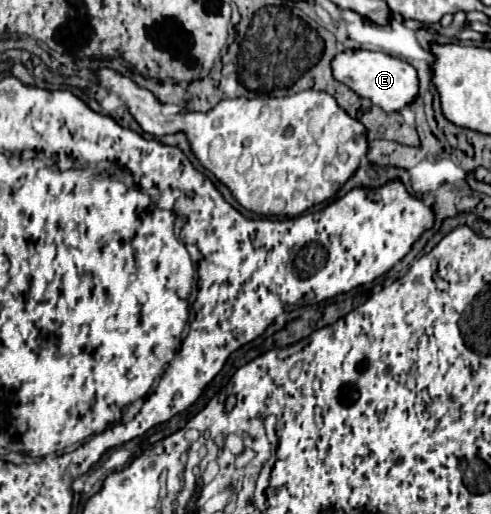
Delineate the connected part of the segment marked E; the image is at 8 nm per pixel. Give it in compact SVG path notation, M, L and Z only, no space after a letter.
M364 48L338 52L332 58L332 74L338 82L346 84L362 98L372 100L376 106L380 106L386 112L402 110L418 94L418 76L416 76L414 66L410 66L408 62L404 62L400 58L388 56L384 52L372 52L372 50L364 50Z

